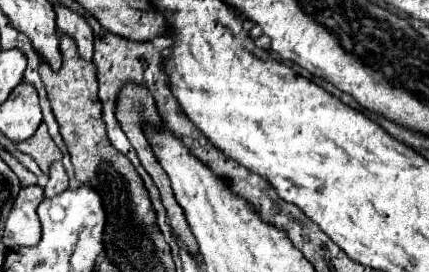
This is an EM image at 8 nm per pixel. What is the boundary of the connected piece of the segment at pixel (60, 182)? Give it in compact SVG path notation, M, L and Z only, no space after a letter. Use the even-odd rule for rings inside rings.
M57 161L49 169L49 183L45 187L45 197L51 199L51 197L63 193L65 189L69 189L69 179L67 179L67 173L63 169L63 163Z

